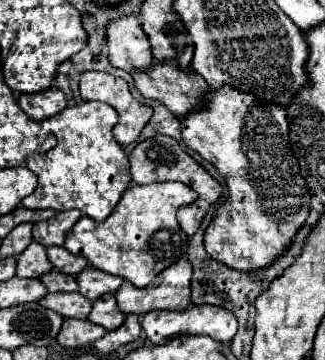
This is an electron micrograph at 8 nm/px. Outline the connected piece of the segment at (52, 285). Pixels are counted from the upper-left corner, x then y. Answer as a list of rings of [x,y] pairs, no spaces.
[[[51,270],[51,272],[43,274],[39,280],[45,284],[45,288],[49,292],[75,292],[77,290],[75,276],[63,274],[63,272],[57,272],[57,270]]]

